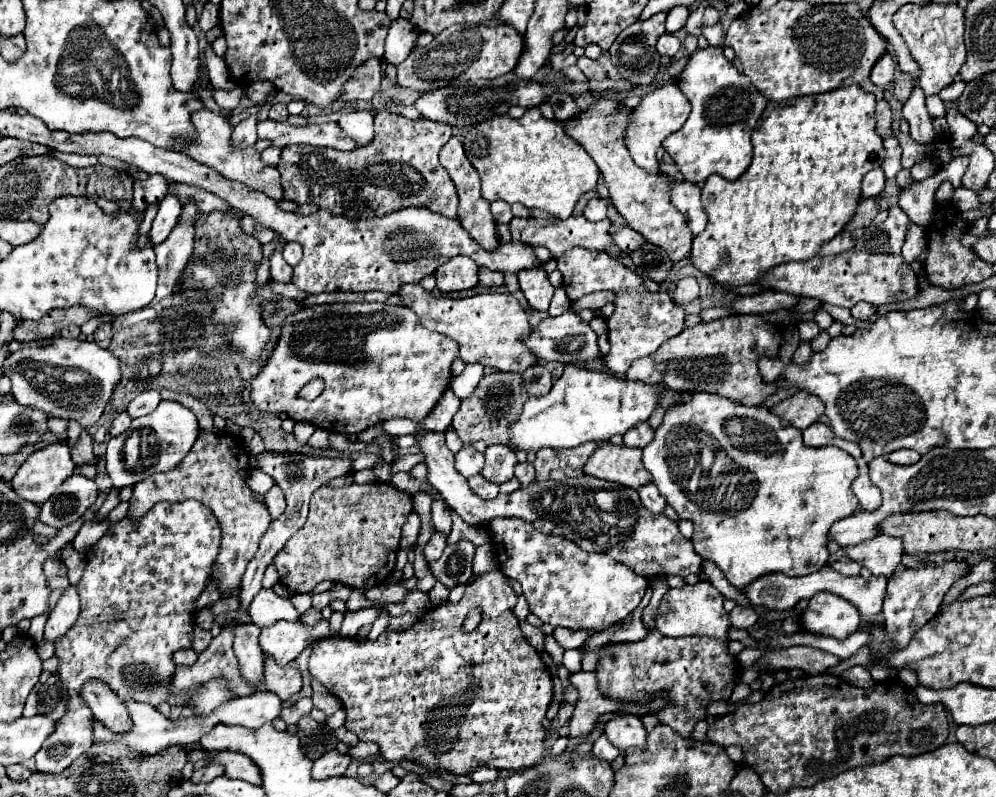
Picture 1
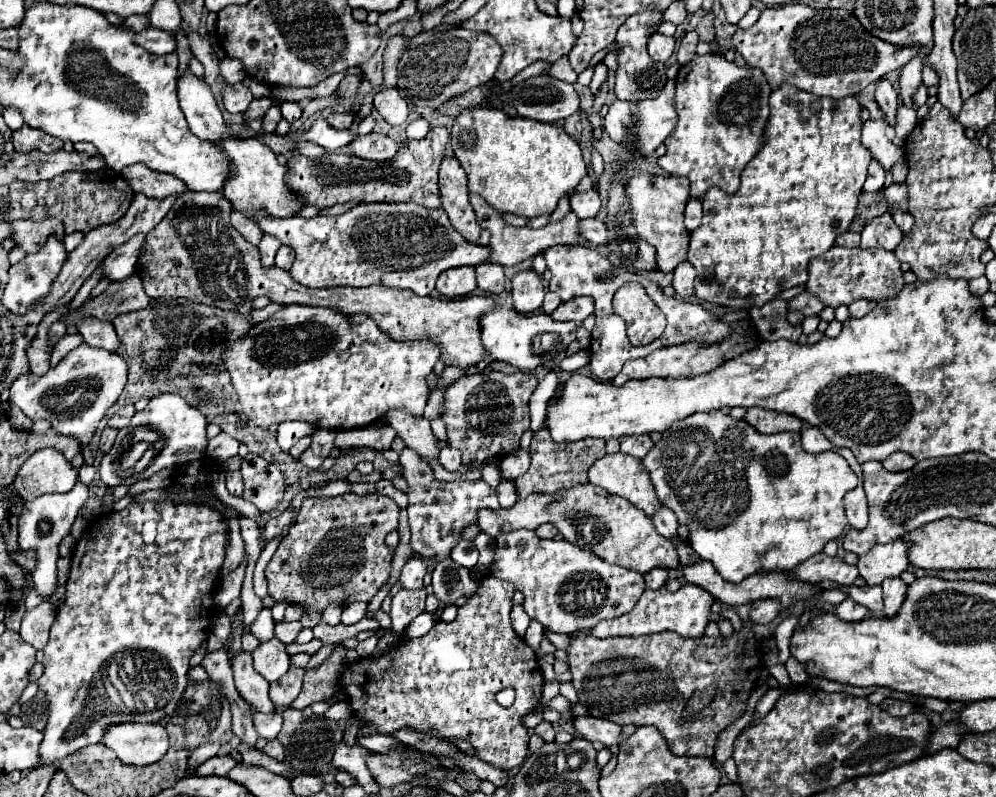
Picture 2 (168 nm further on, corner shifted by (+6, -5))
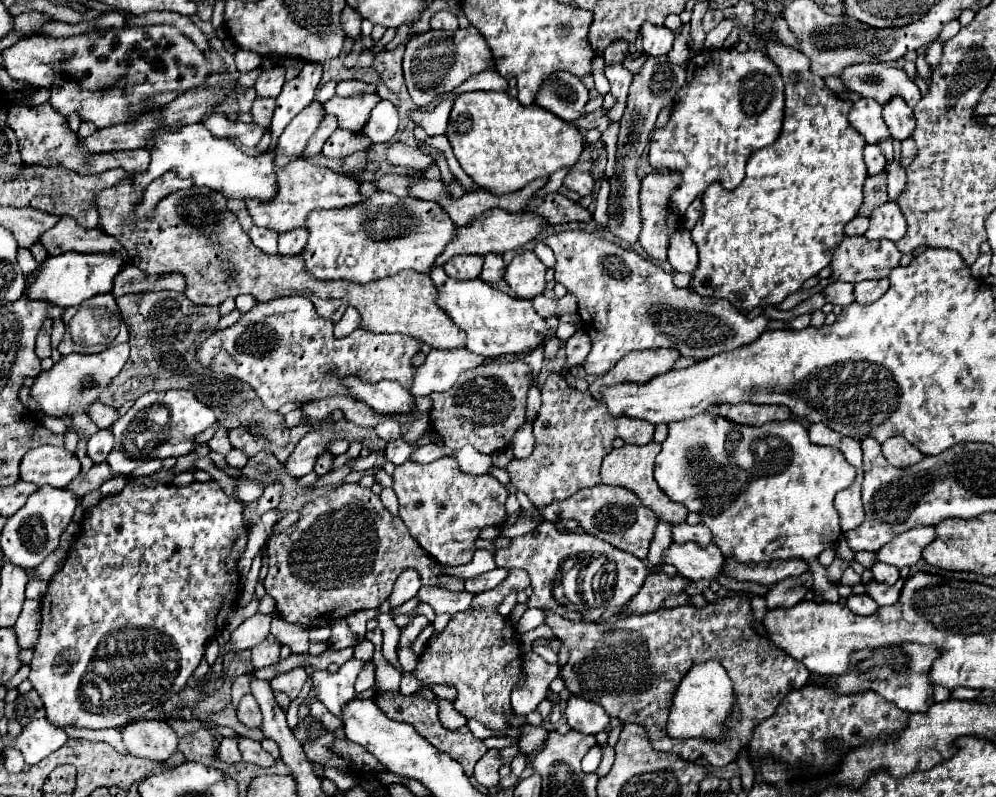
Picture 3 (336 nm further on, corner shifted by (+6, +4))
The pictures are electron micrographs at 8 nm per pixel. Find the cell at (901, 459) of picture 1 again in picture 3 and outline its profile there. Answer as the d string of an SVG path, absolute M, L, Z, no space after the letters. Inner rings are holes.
M892 437L886 443L882 443L882 451L884 457L894 465L894 467L906 467L906 465L914 465L918 461L924 459L924 455L914 449L904 437Z

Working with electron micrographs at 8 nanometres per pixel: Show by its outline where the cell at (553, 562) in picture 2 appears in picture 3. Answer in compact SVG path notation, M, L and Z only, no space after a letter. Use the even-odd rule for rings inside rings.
M540 523L534 531L512 539L512 545L496 551L496 565L506 569L524 569L532 579L532 597L524 603L524 607L538 607L544 611L554 611L570 621L600 621L602 615L616 615L626 603L640 591L646 579L644 563L616 549L614 545L580 531L558 531L554 523ZM568 565L586 565L578 573L578 587L570 591L564 585L564 569Z

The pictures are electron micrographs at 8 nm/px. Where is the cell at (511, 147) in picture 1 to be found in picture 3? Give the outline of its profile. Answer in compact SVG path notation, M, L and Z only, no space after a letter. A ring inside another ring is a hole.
M474 91L458 95L450 113L446 135L464 173L498 197L518 191L530 181L552 175L562 167L574 167L584 149L584 137L574 125L558 119L554 113L548 113L538 105L520 105L520 101L510 97L506 91Z

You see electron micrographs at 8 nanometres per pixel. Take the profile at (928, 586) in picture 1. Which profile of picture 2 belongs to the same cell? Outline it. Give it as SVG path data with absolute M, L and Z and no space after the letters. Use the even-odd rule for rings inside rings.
M886 578L882 582L884 590L884 616L894 618L898 614L898 608L906 600L906 582L902 578Z

